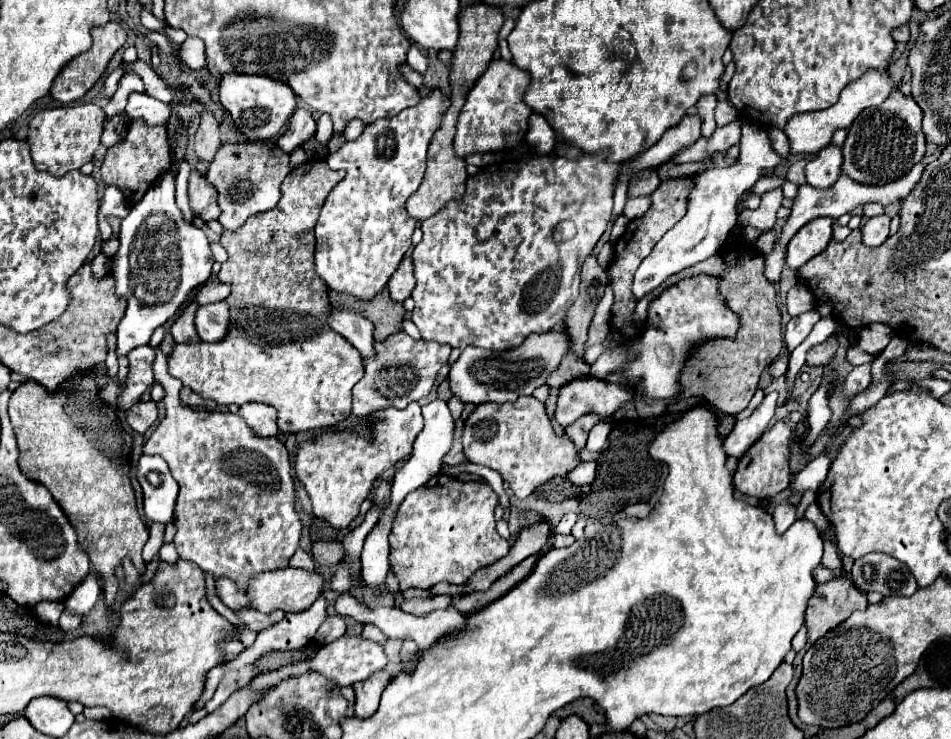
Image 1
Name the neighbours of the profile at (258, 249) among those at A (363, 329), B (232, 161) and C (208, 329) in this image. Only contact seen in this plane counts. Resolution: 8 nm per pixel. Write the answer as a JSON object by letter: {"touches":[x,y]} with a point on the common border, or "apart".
{"A":{"touches":[342,335]},"B":{"touches":[266,209]},"C":{"touches":[228,319]}}

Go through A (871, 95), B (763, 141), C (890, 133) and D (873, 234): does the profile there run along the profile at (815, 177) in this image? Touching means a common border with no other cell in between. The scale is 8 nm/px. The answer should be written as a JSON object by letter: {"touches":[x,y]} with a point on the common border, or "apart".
{"A":{"touches":[819,148]},"B":"apart","C":{"touches":[842,160]},"D":"apart"}

